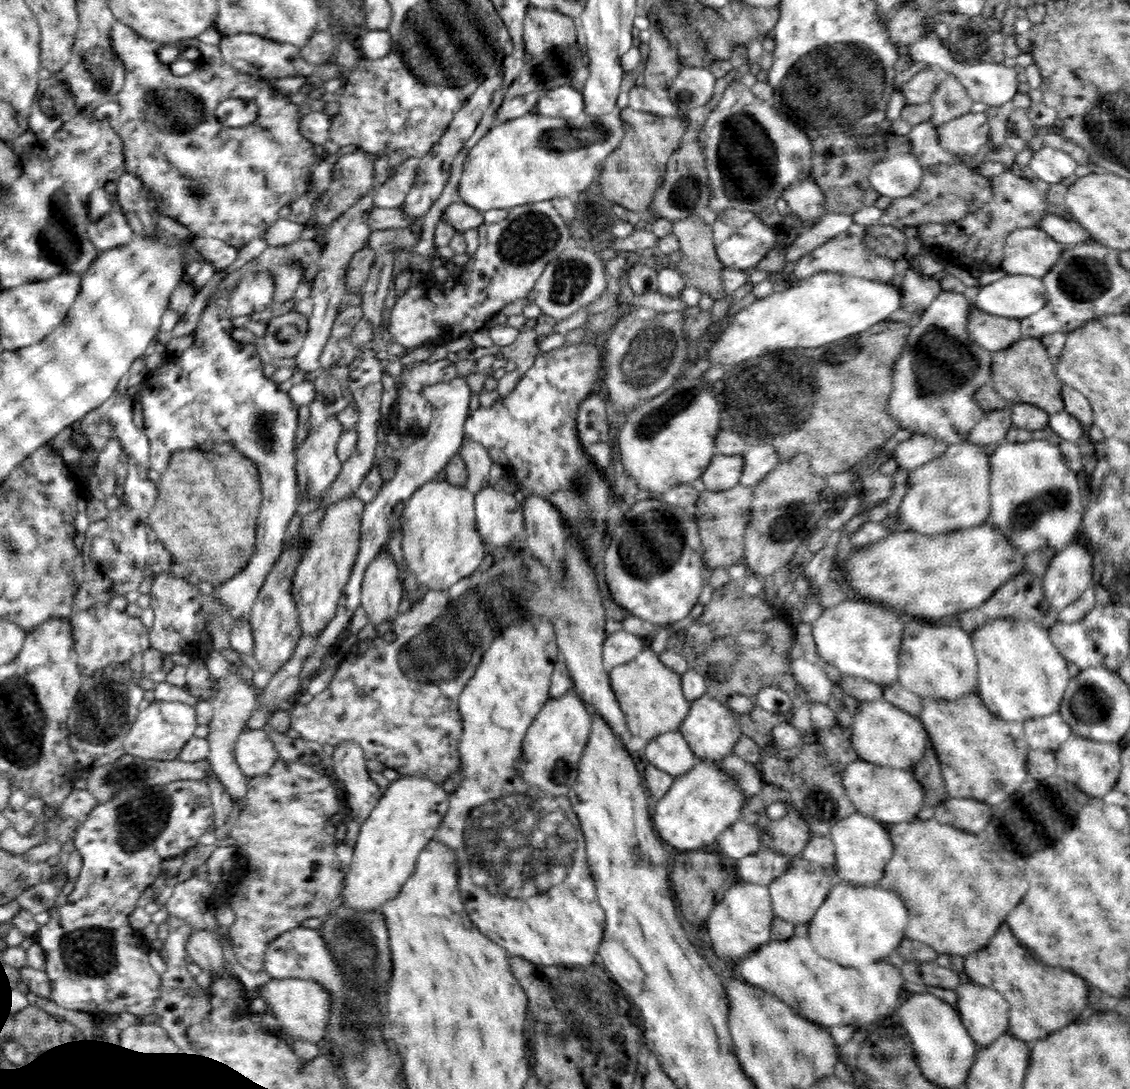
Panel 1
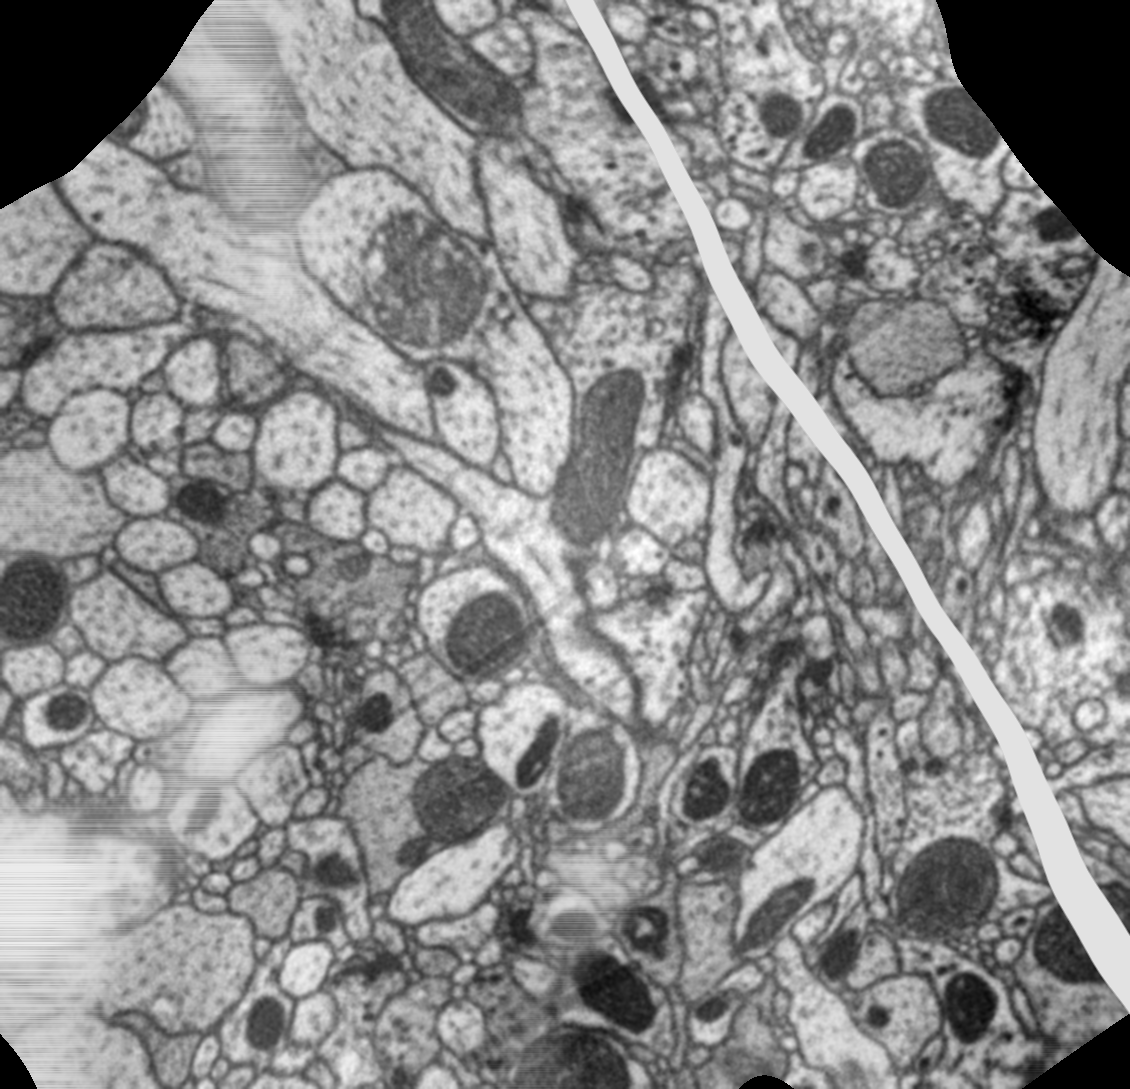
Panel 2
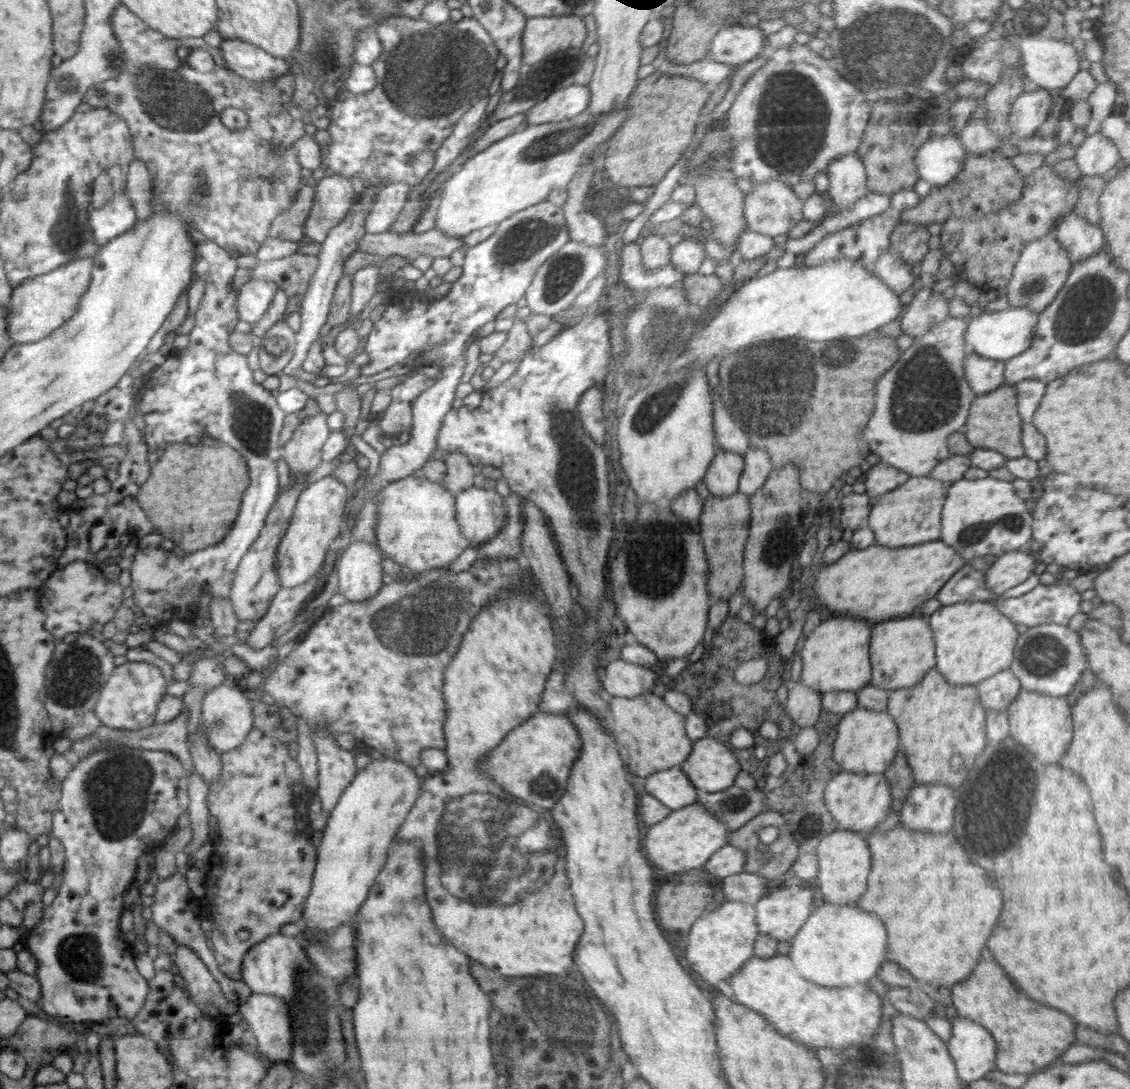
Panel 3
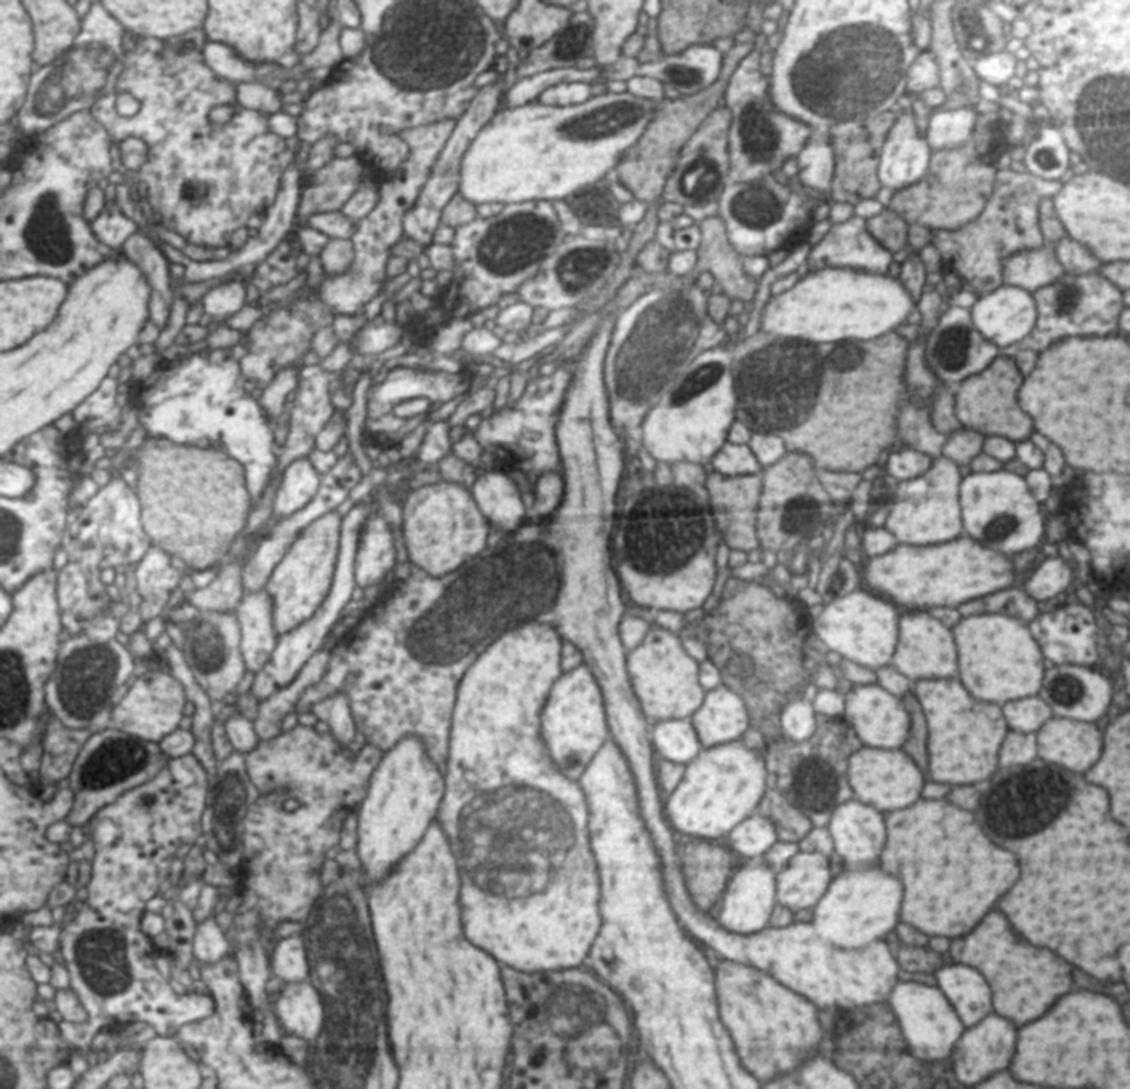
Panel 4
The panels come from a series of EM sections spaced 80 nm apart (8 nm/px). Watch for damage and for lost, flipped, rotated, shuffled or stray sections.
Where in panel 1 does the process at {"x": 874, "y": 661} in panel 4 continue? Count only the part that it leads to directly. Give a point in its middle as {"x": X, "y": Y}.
{"x": 859, "y": 637}

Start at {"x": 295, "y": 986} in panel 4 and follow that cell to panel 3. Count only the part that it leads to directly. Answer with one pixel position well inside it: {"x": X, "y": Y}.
{"x": 270, "y": 1019}

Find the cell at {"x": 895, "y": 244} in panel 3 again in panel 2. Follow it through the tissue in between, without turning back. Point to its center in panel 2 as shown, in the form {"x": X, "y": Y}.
{"x": 435, "y": 961}

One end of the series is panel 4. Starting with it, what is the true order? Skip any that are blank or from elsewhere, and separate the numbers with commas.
4, 2, 1, 3

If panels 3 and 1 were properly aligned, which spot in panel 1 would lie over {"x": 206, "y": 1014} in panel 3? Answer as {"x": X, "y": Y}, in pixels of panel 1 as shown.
{"x": 221, "y": 1001}

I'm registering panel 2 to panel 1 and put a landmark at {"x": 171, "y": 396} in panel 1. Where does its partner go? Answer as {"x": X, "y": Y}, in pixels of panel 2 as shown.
{"x": 988, "y": 396}

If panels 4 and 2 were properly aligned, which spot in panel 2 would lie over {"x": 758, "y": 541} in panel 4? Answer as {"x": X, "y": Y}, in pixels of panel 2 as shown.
{"x": 398, "y": 678}

